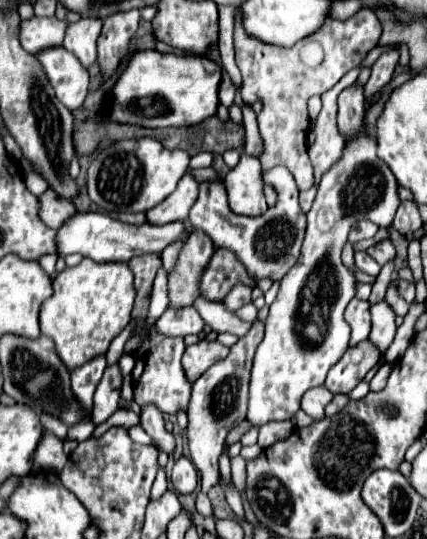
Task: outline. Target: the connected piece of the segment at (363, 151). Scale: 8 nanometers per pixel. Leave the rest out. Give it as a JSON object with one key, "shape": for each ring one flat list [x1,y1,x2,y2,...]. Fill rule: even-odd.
{"shape":[[365,125,361,131,351,137,343,149,343,157,323,175,317,197,313,201,311,211,307,213,307,235,301,247,299,261,281,279,277,299,271,305,269,317,265,321,265,339,257,347,253,371,251,371,251,397,249,397,249,413,247,421,261,427,269,421,285,421,291,419,301,409,301,397,307,389,319,387,325,383,329,369,343,357,349,347,349,333,351,327,343,319,343,311,349,301,355,297,357,279,355,275,341,263,341,251,347,243,347,235,355,223,361,219,369,219,379,227,389,227,393,223,395,211,399,207,399,183,395,175,385,165,383,159,377,155,377,137,365,133],[311,337,317,337,317,343,311,343]]}

